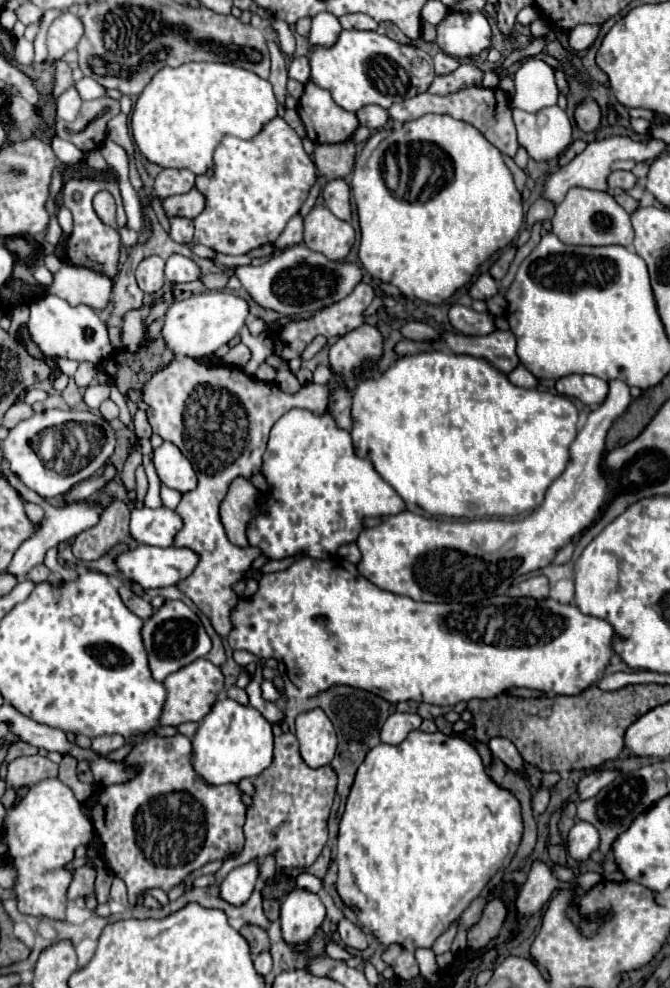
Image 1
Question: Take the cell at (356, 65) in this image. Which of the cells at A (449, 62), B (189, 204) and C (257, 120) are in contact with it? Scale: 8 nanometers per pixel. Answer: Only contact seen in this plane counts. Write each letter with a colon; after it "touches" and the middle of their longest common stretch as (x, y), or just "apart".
A: touches (433, 65)
B: apart
C: apart

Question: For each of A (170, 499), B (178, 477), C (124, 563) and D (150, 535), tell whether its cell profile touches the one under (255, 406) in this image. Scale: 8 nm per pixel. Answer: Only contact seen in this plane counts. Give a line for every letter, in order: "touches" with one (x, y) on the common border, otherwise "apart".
A: touches (179, 502)
B: touches (187, 460)
C: touches (195, 565)
D: touches (181, 525)

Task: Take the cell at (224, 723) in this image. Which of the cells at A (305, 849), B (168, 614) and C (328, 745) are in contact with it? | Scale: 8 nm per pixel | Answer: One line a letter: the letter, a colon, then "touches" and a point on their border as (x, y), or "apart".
A: touches (271, 760)
B: apart
C: apart

